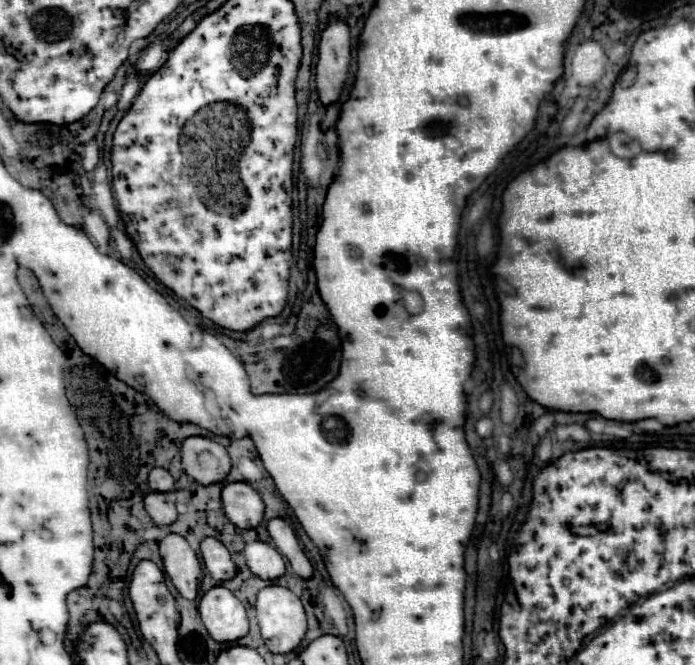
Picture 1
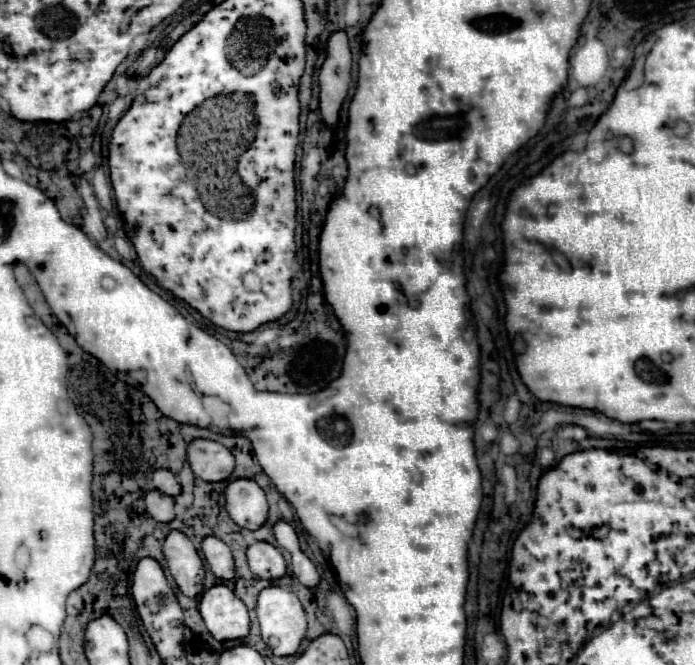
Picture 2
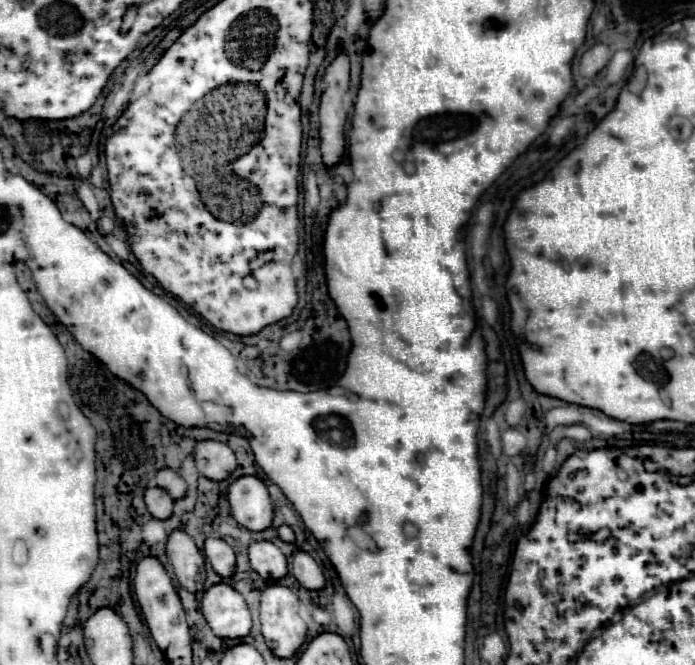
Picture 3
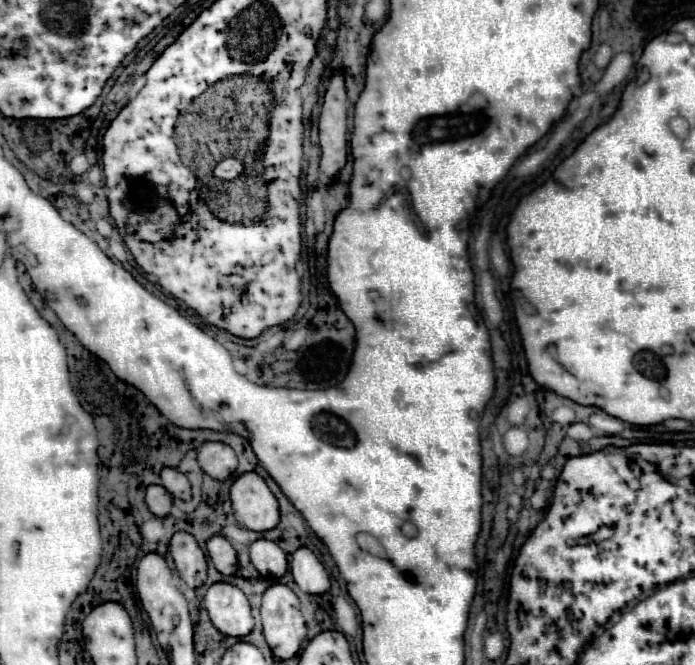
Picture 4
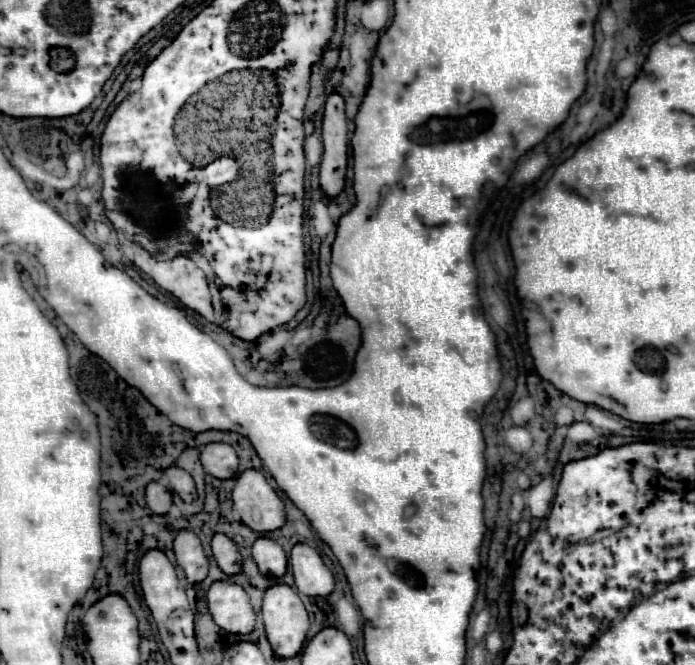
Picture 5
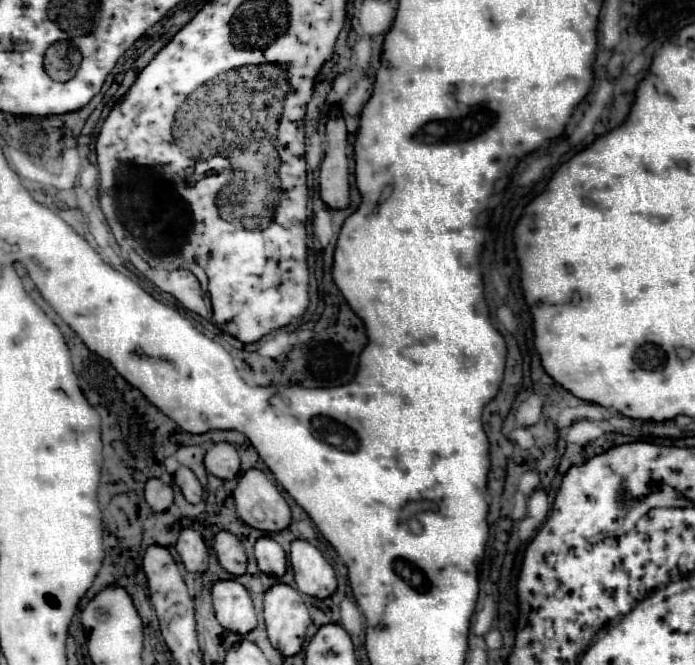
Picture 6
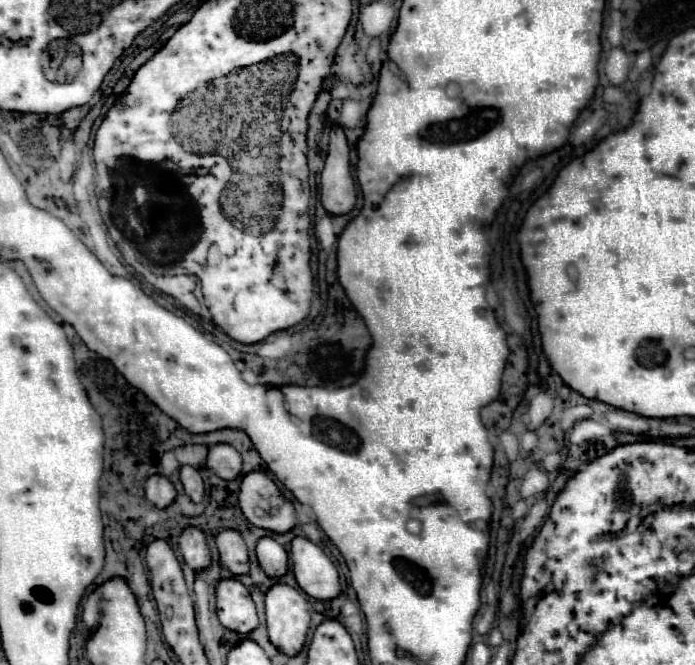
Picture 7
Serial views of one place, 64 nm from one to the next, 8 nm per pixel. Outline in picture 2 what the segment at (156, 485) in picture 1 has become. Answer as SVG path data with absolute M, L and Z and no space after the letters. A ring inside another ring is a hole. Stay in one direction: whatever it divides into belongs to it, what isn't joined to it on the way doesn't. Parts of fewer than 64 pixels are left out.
M156 470L152 482L160 492L164 492L168 496L178 496L182 492L180 482L176 480L176 476L170 470Z

